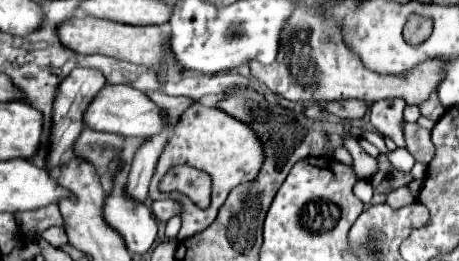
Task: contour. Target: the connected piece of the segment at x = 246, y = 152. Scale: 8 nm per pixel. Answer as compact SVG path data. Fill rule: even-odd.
M193 103L177 121L177 125L173 127L173 133L157 161L157 169L155 175L151 179L151 187L149 187L149 197L151 199L177 199L175 195L165 195L159 191L159 183L165 177L165 173L175 167L175 165L189 165L195 167L199 171L205 171L211 175L213 181L213 193L211 193L211 207L209 209L199 209L197 205L193 205L189 199L177 199L183 207L181 211L181 231L177 233L177 239L189 239L195 233L205 231L205 227L209 227L215 219L217 209L225 203L229 191L241 183L251 183L259 171L261 171L261 163L265 161L263 155L263 147L261 147L261 139L257 139L257 135L253 135L251 127L245 127L245 123L239 123L239 119L233 119L231 115L225 115L225 111L221 109L211 109L211 107L203 107L201 103Z

